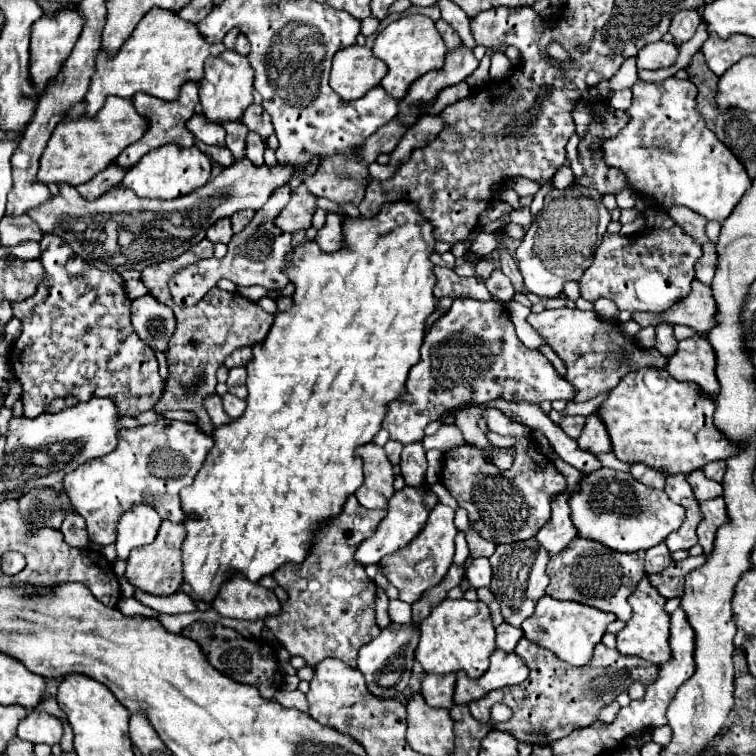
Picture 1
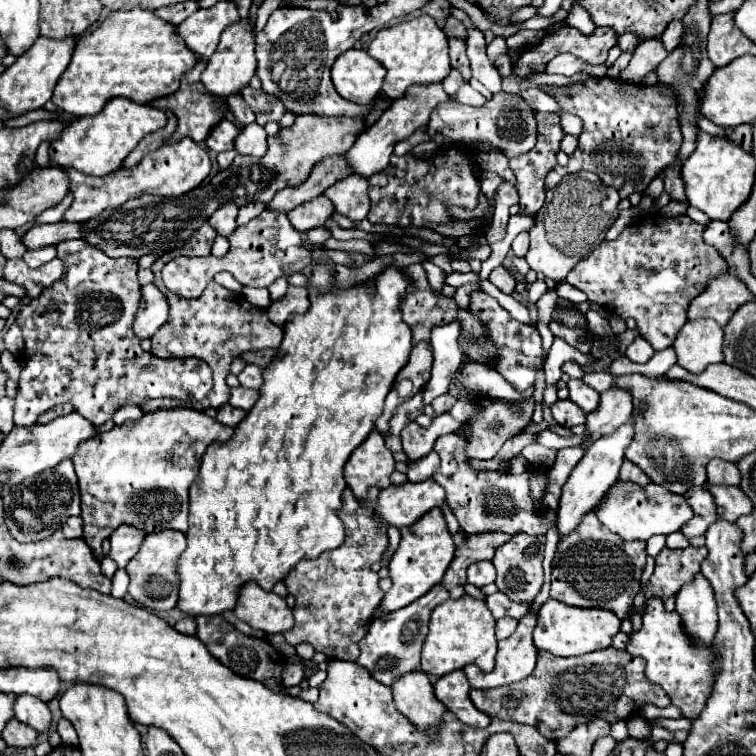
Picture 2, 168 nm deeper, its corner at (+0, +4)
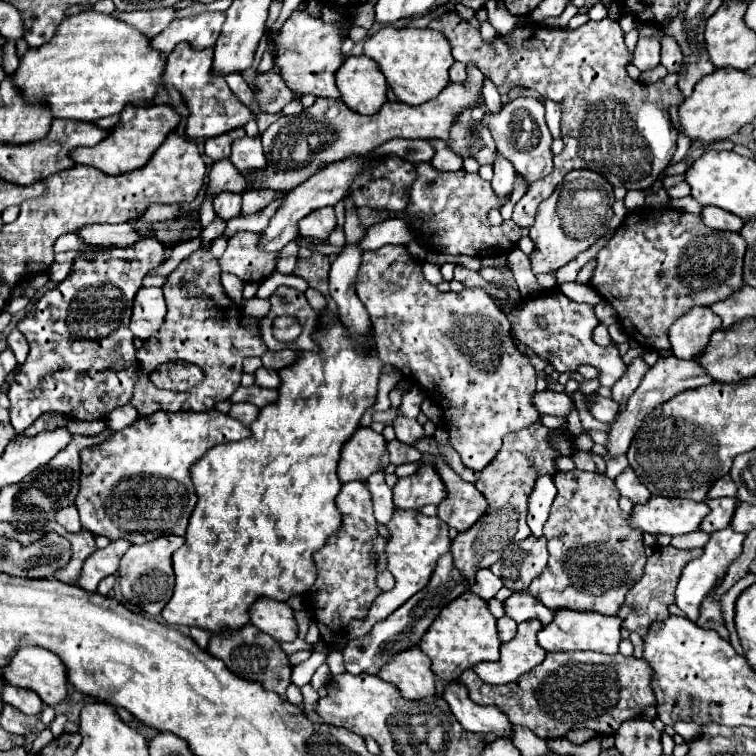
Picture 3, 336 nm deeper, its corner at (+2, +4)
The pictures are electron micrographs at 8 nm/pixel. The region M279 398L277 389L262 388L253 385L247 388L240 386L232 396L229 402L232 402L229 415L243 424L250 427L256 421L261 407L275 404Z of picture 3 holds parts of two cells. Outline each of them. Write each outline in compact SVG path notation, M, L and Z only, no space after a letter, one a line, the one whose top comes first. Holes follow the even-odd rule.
M253 385L247 388L240 386L232 396L229 398L229 402L249 402L258 406L258 408L266 407L271 404L275 404L279 398L279 392L277 389L262 388L257 385Z
M249 402L233 403L229 415L243 424L250 427L256 421L261 408Z

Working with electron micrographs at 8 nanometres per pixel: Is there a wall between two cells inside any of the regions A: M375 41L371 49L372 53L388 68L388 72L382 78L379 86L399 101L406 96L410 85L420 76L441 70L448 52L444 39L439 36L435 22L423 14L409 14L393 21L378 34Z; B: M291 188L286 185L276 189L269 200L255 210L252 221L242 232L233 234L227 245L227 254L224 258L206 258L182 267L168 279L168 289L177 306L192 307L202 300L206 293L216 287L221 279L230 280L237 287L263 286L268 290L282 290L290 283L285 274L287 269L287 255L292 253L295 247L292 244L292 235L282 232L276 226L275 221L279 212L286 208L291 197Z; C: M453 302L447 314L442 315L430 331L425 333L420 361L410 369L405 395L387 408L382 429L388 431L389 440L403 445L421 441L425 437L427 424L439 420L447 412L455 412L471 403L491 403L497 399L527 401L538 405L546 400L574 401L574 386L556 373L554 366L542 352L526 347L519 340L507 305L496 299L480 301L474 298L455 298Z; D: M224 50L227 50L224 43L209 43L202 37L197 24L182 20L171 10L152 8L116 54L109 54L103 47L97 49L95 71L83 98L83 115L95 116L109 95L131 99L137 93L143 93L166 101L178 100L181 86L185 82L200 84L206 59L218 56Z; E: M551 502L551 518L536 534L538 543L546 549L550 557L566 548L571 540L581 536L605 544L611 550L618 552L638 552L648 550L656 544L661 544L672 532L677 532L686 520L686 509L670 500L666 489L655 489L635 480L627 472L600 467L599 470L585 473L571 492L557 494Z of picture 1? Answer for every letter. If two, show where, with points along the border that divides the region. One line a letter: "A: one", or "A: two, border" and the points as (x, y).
A: one
B: one
C: one
D: one
E: two, border (581, 481), (579, 490), (568, 500), (570, 519), (577, 529), (578, 535)

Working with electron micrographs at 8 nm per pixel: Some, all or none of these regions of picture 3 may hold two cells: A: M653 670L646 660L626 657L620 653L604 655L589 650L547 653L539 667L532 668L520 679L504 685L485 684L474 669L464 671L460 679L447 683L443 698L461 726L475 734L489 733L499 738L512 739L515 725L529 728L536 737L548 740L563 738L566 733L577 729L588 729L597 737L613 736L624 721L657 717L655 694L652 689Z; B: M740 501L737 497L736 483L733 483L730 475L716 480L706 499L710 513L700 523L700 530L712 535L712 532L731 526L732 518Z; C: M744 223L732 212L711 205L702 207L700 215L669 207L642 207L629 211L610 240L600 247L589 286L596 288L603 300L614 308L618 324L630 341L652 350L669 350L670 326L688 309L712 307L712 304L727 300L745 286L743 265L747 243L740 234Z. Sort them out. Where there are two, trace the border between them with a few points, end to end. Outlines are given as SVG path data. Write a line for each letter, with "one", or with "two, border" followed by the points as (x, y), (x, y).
A: two, border (456, 681), (467, 689), (469, 697), (475, 703), (495, 705), (507, 716), (513, 726)
B: two, border (736, 497), (723, 496), (707, 499)
C: two, border (700, 215), (700, 219), (708, 227), (739, 232)

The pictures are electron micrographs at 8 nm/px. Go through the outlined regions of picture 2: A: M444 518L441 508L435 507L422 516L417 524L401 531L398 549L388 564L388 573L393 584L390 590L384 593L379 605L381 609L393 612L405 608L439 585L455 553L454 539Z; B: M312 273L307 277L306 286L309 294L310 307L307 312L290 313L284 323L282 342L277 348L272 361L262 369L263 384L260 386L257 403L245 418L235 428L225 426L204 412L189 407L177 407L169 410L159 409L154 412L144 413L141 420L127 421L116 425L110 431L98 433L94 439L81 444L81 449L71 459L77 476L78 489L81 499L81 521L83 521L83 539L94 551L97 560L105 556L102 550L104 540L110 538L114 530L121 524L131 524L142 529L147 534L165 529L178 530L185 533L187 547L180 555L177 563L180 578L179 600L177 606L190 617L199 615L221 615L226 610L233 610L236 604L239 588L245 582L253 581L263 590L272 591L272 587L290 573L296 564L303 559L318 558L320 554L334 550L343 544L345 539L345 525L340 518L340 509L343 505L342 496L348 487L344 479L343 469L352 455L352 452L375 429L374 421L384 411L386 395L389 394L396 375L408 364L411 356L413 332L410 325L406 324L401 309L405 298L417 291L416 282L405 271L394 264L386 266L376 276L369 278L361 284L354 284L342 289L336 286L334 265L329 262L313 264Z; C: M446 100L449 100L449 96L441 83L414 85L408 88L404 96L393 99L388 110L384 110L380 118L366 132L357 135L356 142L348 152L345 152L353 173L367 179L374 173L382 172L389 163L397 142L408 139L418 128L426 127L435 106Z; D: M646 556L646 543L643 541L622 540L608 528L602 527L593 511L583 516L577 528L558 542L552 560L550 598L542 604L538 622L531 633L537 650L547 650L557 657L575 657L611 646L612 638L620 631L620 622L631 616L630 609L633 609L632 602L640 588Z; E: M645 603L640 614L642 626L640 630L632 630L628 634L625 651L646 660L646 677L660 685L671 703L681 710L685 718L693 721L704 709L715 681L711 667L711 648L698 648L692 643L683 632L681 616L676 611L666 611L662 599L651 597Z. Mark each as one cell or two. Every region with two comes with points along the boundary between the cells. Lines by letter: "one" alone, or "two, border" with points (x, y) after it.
A: one
B: two, border (234, 428), (225, 441), (215, 440), (201, 456), (199, 470), (188, 488), (186, 532)
C: one
D: two, border (550, 598), (553, 597), (569, 605), (605, 608), (610, 610), (620, 621)
E: one

